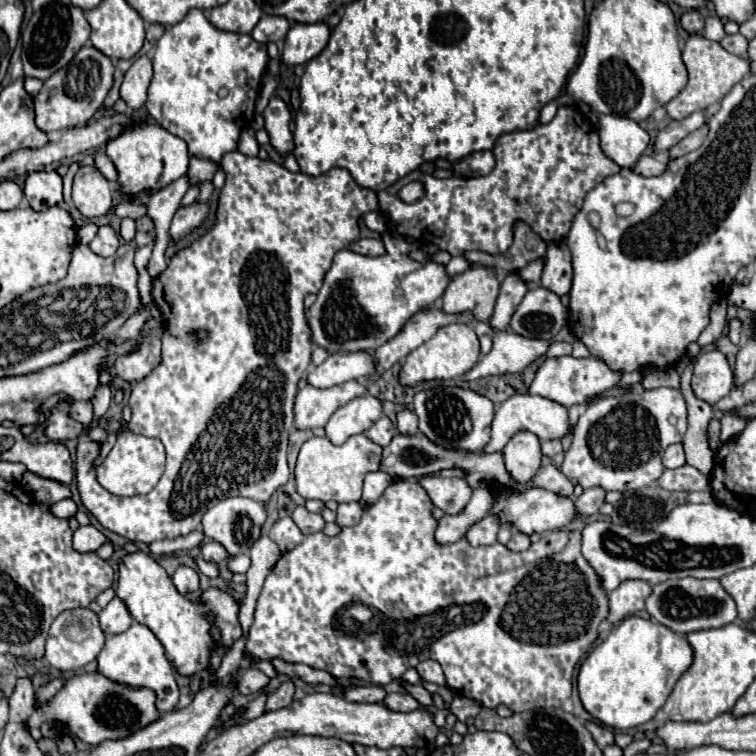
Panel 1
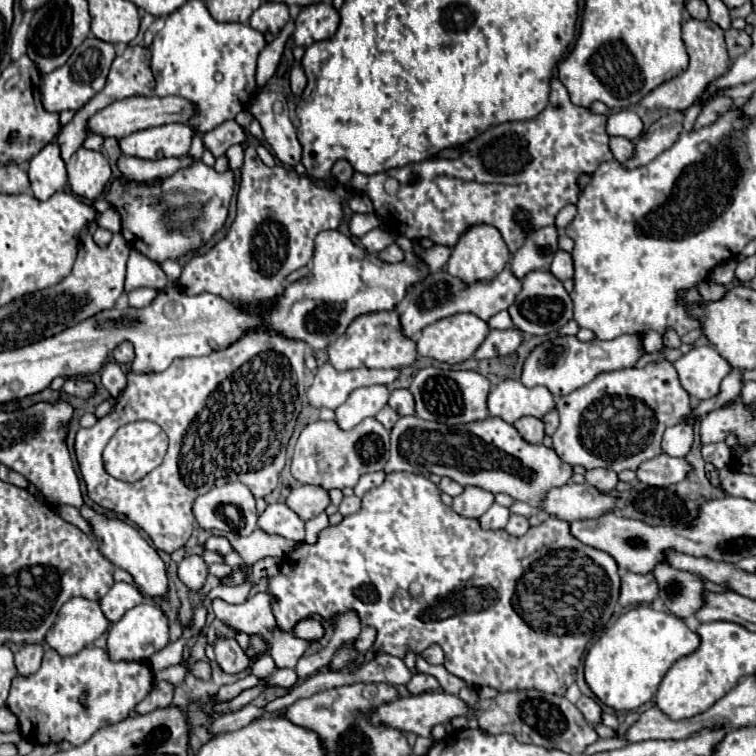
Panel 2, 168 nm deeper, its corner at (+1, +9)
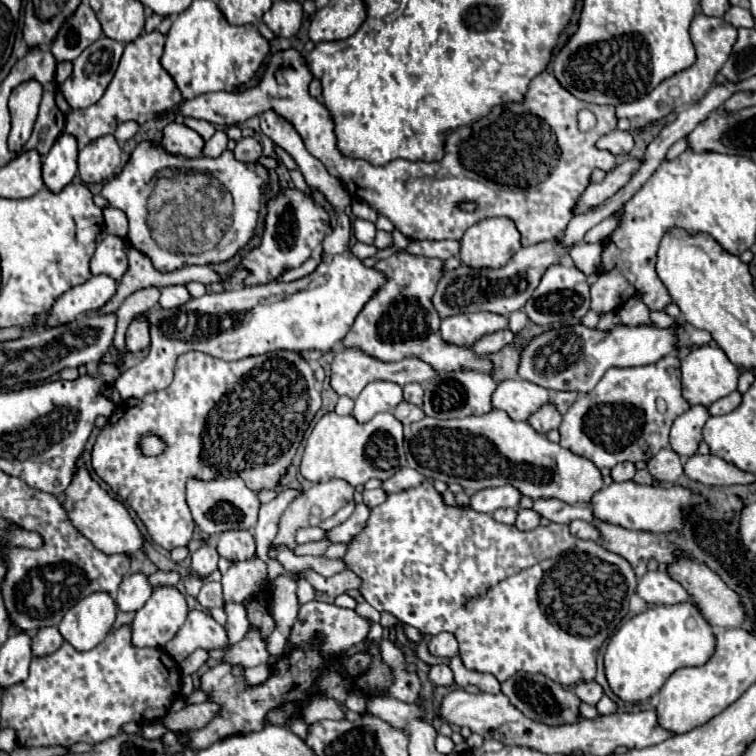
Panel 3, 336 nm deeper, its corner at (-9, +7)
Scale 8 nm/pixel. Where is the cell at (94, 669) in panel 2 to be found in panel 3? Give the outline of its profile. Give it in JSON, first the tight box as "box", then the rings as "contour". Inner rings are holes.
{"box":[1,625,181,747],"contour":[[[123,625],[117,631],[109,631],[109,635],[91,651],[79,653],[69,643],[63,643],[53,655],[33,659],[27,681],[9,687],[3,693],[3,709],[1,709],[1,727],[11,727],[17,731],[19,745],[25,747],[69,747],[77,741],[97,745],[109,737],[115,737],[121,727],[129,721],[137,721],[141,725],[153,723],[167,715],[171,703],[179,695],[181,673],[177,663],[161,649],[137,649],[131,645],[131,629]]]}

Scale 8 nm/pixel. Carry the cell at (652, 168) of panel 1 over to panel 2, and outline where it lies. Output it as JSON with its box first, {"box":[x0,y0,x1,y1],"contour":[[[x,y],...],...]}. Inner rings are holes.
{"box":[609,137,633,163],"contour":[[[611,137],[609,139],[609,149],[611,149],[613,157],[619,163],[623,163],[629,157],[633,157],[633,143],[629,139],[625,139],[625,137]]]}

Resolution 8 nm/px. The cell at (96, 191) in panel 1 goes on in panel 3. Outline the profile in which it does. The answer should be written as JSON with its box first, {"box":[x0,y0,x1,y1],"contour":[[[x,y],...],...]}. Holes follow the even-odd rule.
{"box":[79,135,121,185],"contour":[[[113,135],[99,137],[79,151],[79,175],[87,185],[97,185],[107,181],[119,171],[121,147]]]}

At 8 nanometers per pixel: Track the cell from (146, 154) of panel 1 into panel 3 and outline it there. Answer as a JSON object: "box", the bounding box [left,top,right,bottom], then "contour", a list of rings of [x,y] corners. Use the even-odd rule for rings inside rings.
{"box":[161,121,203,157],"contour":[[[171,121],[163,129],[163,139],[161,139],[163,149],[171,155],[183,155],[183,157],[199,157],[203,149],[203,139],[199,133],[189,129],[181,121]]]}

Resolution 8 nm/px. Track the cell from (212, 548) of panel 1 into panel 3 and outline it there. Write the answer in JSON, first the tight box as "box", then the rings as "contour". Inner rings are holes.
{"box":[217,531,255,561],"contour":[[[225,531],[217,537],[217,553],[229,561],[255,557],[255,541],[249,531]]]}

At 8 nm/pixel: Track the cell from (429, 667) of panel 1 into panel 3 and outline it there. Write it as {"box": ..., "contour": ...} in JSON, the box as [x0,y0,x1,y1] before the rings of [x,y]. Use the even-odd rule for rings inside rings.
{"box":[429,633,459,659],"contour":[[[439,633],[429,639],[429,653],[443,659],[453,659],[459,655],[457,639],[451,633]]]}

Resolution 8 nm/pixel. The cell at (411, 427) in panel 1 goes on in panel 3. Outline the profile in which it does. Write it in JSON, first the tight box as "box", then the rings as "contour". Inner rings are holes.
{"box":[403,383,423,407],"contour":[[[409,383],[403,387],[403,399],[417,407],[423,405],[423,387],[419,383]]]}

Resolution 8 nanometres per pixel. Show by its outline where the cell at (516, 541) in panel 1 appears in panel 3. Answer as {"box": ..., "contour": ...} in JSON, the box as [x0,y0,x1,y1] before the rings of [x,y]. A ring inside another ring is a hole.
{"box":[515,509,541,531],"contour":[[[521,509],[519,515],[517,515],[515,527],[521,529],[521,531],[531,531],[531,529],[535,529],[539,525],[539,519],[541,517],[533,509]]]}

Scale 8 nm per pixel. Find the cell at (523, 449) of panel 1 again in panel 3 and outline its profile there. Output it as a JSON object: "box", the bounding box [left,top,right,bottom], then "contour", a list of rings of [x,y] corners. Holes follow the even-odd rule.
{"box":[529,403,561,435],"contour":[[[553,403],[543,405],[537,413],[533,413],[533,415],[529,417],[529,425],[531,425],[537,433],[541,433],[541,435],[547,435],[547,431],[557,429],[559,423],[561,423],[561,415],[559,415],[559,411],[555,409]]]}

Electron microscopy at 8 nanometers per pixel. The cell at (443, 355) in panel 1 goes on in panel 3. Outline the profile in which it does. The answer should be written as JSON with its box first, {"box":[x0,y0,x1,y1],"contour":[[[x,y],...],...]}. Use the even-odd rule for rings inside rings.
{"box":[441,313,507,349],"contour":[[[463,313],[441,321],[443,341],[471,349],[479,337],[507,329],[507,317],[497,313]]]}

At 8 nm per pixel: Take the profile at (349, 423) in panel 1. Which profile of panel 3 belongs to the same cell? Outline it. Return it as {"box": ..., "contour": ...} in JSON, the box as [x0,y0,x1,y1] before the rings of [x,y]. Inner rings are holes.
{"box":[353,381,403,423],"contour":[[[373,381],[355,399],[353,417],[359,423],[367,423],[377,413],[385,413],[385,411],[391,413],[395,409],[395,405],[399,405],[401,401],[403,401],[403,391],[397,383]]]}

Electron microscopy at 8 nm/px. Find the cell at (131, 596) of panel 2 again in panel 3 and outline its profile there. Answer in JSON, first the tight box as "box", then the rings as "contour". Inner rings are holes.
{"box":[115,573,153,611],"contour":[[[133,573],[123,579],[115,603],[121,611],[139,611],[145,605],[145,601],[151,597],[151,593],[153,589],[147,583],[147,577],[141,573]]]}

